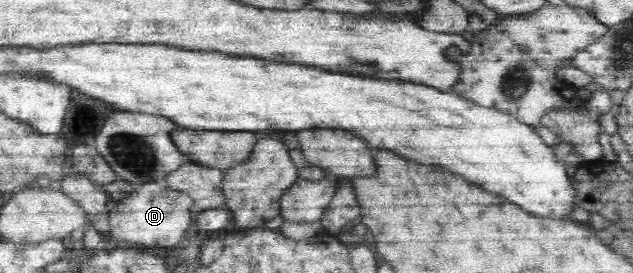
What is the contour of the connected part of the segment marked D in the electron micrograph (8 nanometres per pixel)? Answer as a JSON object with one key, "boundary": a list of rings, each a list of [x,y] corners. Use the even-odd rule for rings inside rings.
{"boundary":[[[151,180],[135,185],[121,200],[116,208],[108,211],[109,234],[120,242],[138,244],[146,247],[175,246],[185,234],[191,221],[192,198],[188,192],[169,188],[162,180]]]}

